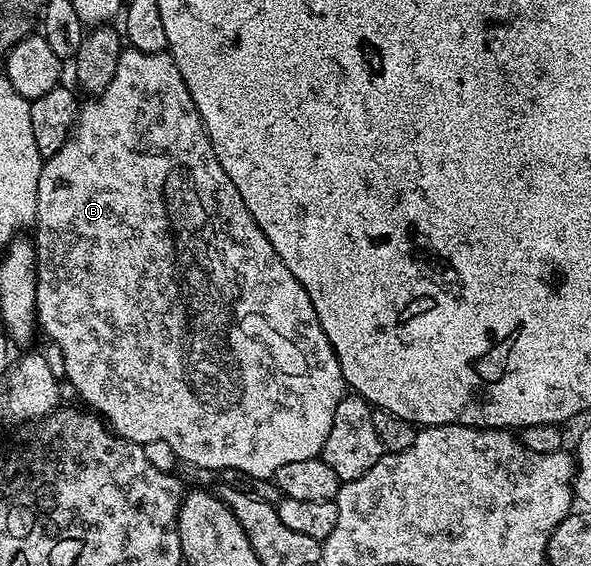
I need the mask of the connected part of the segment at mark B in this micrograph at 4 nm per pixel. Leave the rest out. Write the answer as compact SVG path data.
M131 49L121 50L118 69L114 69L114 81L106 85L102 94L89 98L79 104L76 113L76 123L72 127L72 134L54 153L54 157L43 160L41 173L38 177L38 201L36 202L36 222L34 224L34 242L36 244L36 321L41 332L44 331L52 338L54 346L60 350L60 359L64 362L64 371L68 374L68 379L72 382L72 387L89 403L95 414L103 417L109 428L124 439L129 439L131 443L149 445L148 443L165 443L178 458L184 463L193 463L196 467L205 467L208 471L221 473L226 469L240 469L248 473L251 477L260 479L272 479L282 465L290 465L290 461L306 461L315 459L321 454L326 445L326 437L330 433L330 425L334 425L334 409L338 409L338 401L346 394L346 384L342 377L342 365L338 365L338 357L318 321L318 313L314 313L314 305L302 289L298 277L286 269L282 257L274 253L274 245L258 229L254 217L250 217L250 209L246 209L246 201L242 201L242 193L234 189L234 181L226 177L226 169L218 165L218 157L214 153L214 145L210 145L210 137L202 125L202 117L194 105L194 97L190 97L190 89L186 89L186 81L182 81L182 73L178 73L178 65L172 60L172 56L167 53L142 53Z

